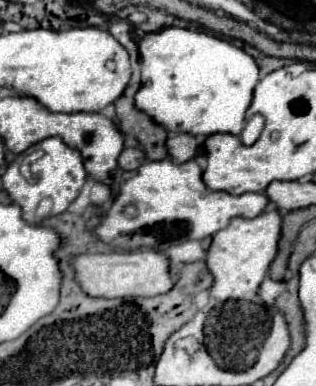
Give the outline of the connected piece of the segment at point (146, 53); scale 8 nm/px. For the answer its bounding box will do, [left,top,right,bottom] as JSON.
[134,27,260,135]

